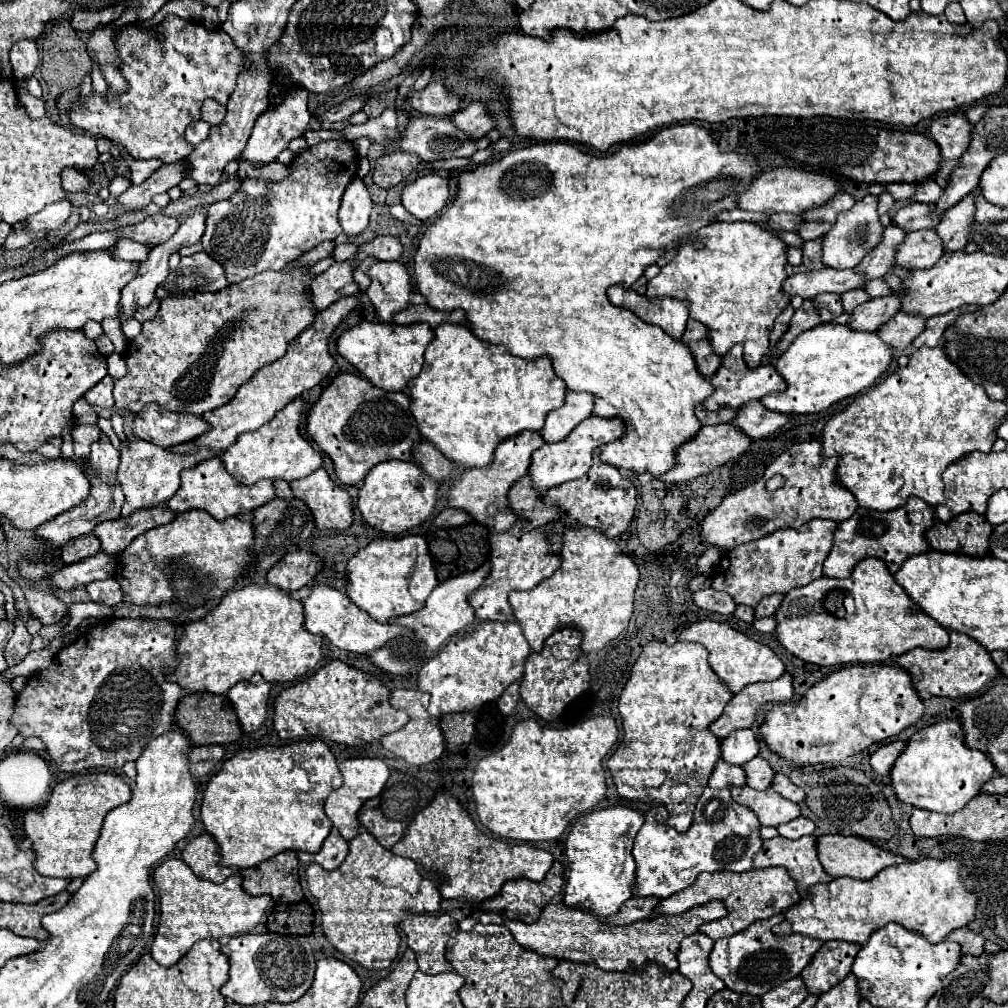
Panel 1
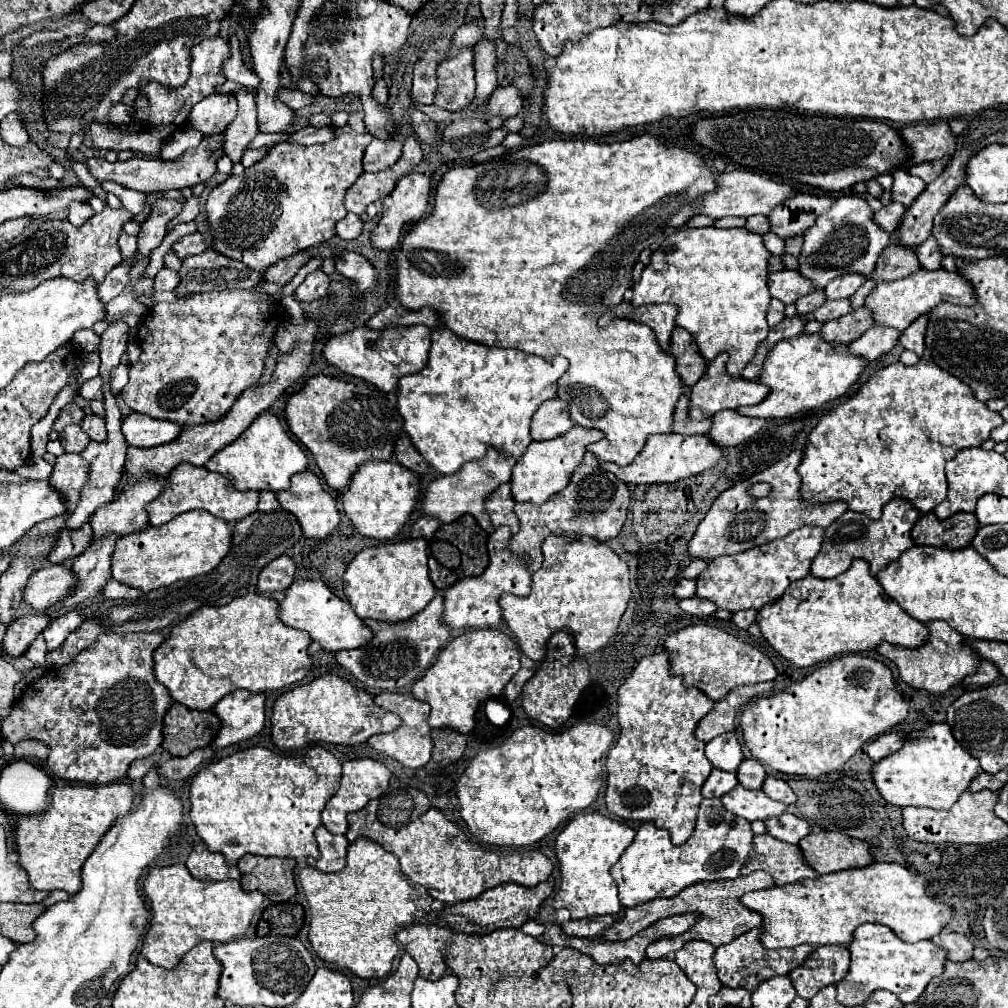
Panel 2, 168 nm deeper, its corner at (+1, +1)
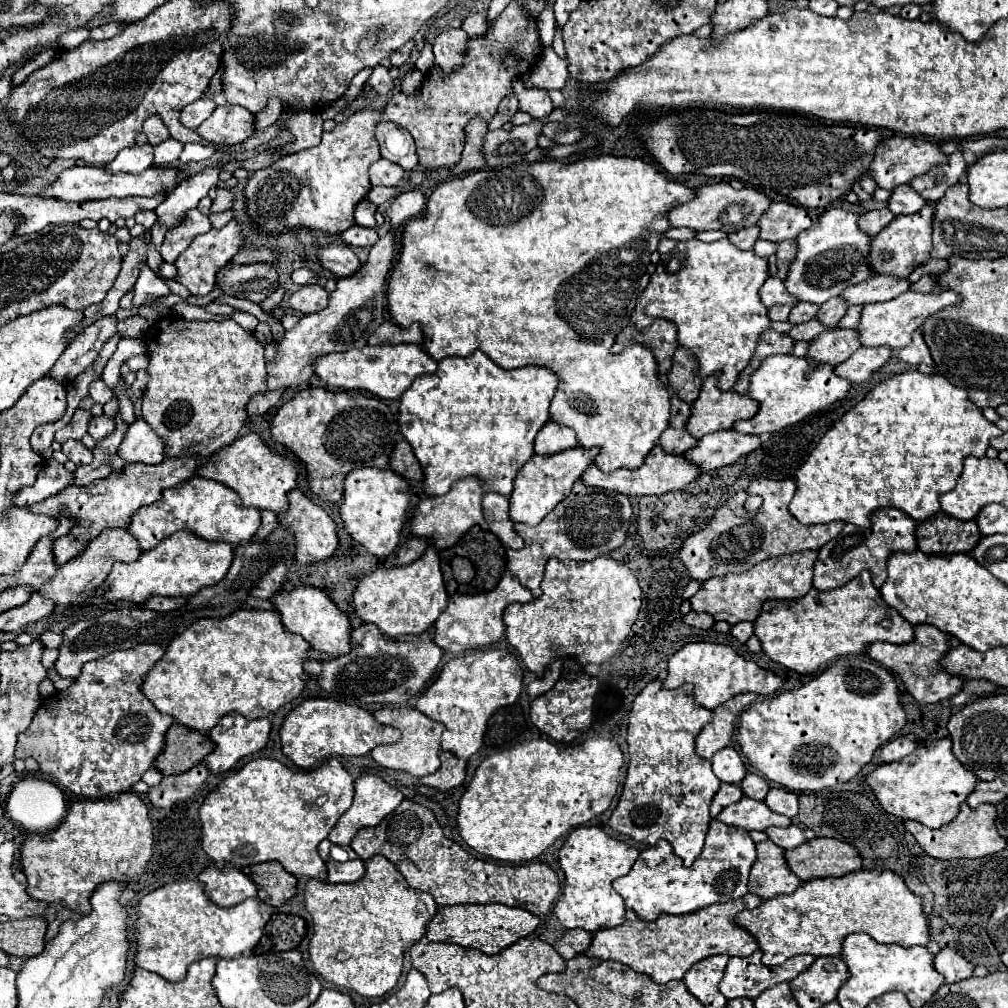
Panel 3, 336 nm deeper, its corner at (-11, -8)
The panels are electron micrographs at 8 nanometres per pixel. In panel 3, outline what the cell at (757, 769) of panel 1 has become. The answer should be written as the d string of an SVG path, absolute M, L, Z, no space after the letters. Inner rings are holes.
M750 773L750 775L746 775L744 777L744 781L740 783L740 789L742 789L742 793L746 795L746 797L750 797L750 799L758 799L758 801L764 801L764 797L766 797L766 793L768 793L768 783L760 777L760 775L754 775L754 773Z

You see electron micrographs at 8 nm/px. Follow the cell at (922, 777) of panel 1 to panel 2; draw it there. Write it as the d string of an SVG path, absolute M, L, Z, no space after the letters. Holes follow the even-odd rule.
M946 722L932 724L926 730L916 732L904 742L904 746L872 766L872 778L882 798L892 806L926 806L934 810L952 808L970 782L982 772L978 760L954 740Z

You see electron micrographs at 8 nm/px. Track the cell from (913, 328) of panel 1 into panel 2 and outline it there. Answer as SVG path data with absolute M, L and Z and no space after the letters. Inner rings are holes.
M874 326L850 344L850 352L856 356L864 356L868 360L876 360L878 356L890 352L898 344L900 336L902 332L898 332L896 328L876 328Z

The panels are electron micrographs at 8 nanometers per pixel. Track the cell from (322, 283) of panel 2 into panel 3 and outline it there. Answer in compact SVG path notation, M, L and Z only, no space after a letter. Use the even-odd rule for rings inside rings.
M304 285L296 293L290 295L290 307L300 313L318 313L326 309L328 305L328 293L320 285Z

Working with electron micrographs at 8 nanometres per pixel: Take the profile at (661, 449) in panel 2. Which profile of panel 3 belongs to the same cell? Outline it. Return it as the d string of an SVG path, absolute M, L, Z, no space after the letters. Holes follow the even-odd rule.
M654 447L644 463L638 467L638 469L616 469L612 473L602 473L594 463L584 471L584 475L580 477L580 481L584 485L590 485L590 487L598 487L598 489L608 489L608 491L614 491L614 493L622 493L622 495L628 495L628 497L642 497L642 495L662 495L662 493L668 493L668 491L678 491L682 487L686 487L690 481L694 481L696 477L700 475L698 467L694 463L690 463L688 459L684 459L682 455L668 455L662 451L662 447Z

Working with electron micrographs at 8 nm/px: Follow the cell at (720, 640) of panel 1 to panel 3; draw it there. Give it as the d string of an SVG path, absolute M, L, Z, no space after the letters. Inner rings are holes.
M688 643L678 653L674 653L668 661L668 675L662 681L664 689L678 689L684 683L694 685L694 699L696 705L704 705L704 709L716 709L724 701L734 695L752 691L758 695L772 695L782 687L782 679L772 671L760 669L752 661L744 661L732 647L720 643Z

